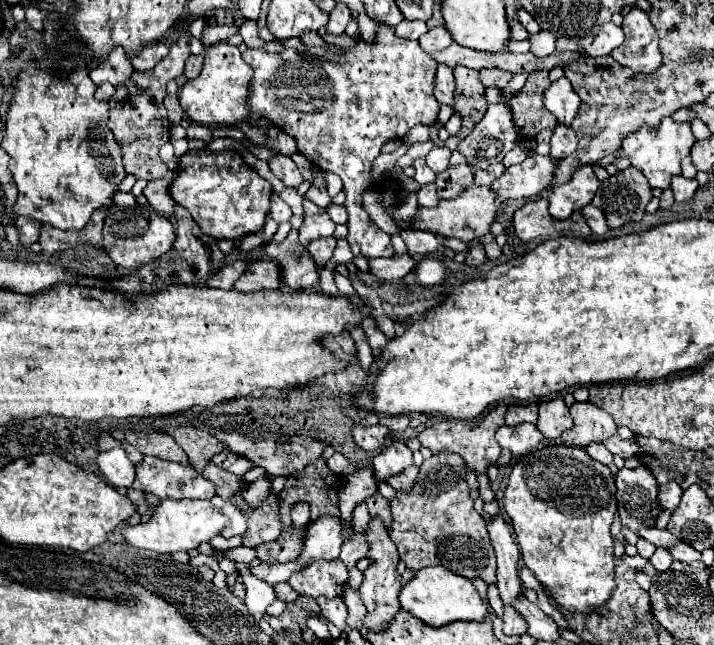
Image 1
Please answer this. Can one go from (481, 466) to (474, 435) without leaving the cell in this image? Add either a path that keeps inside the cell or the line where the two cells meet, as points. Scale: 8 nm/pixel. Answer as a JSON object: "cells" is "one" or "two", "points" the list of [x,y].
{"cells":"one","points":[[480,451]]}

